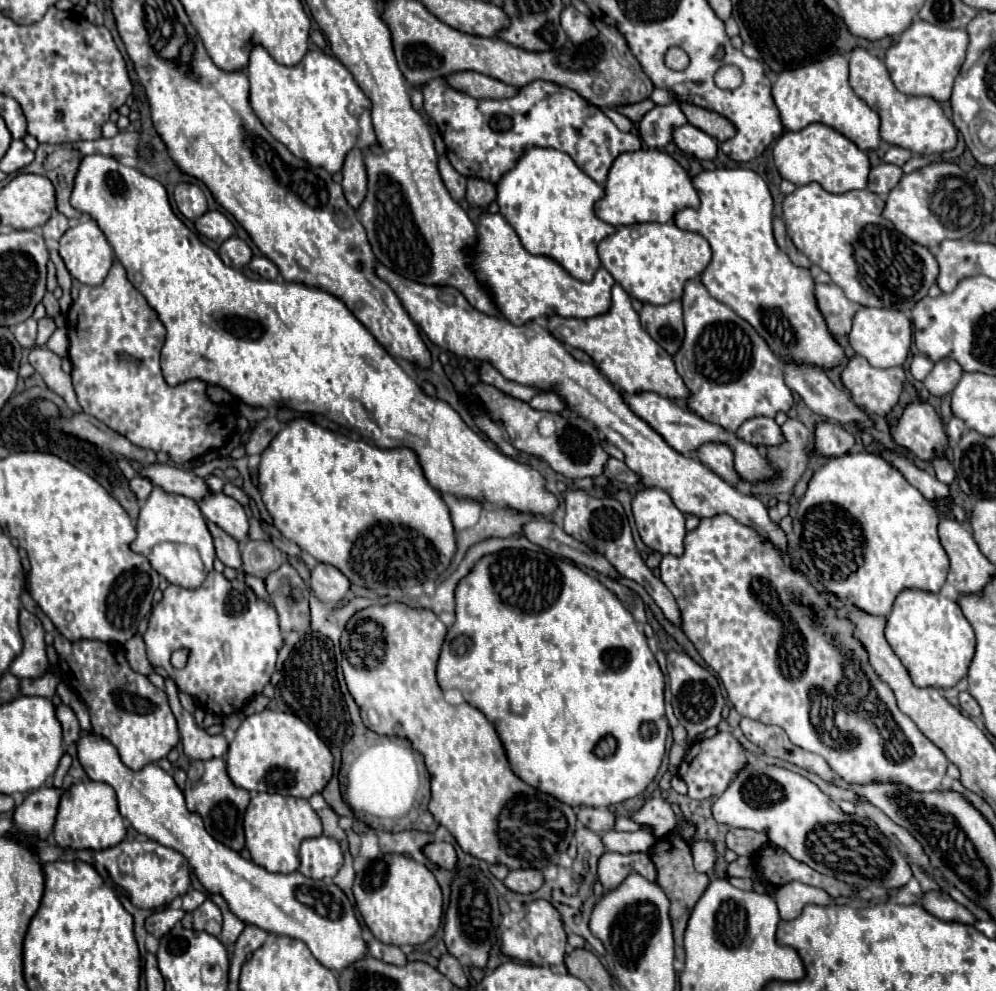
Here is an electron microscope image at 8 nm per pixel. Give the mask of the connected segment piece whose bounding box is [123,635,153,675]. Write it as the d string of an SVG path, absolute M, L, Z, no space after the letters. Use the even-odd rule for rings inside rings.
M141 635L131 637L131 641L127 641L123 647L125 647L127 661L129 661L129 665L131 665L131 669L133 669L135 673L141 673L141 675L153 673L149 661L147 661L146 647L143 645Z

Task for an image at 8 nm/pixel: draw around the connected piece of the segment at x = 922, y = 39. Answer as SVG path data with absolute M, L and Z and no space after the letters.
M915 19L911 27L887 49L885 65L891 81L905 95L929 95L935 101L947 101L959 69L965 61L969 37L965 29L943 29L927 21Z

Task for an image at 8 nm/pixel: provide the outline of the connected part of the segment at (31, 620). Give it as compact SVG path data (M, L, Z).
M22 608L19 615L19 628L23 635L23 651L21 655L15 657L9 671L19 679L41 677L47 669L43 625L33 613Z

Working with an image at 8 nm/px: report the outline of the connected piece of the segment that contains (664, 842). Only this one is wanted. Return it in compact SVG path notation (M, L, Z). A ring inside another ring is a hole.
M667 833L663 837L659 837L653 845L653 849L649 851L655 867L657 867L657 883L663 887L663 891L667 893L669 901L671 901L671 923L673 923L673 933L675 933L675 959L685 961L685 951L683 951L683 933L685 933L685 925L687 919L695 907L695 903L699 901L701 893L705 891L709 877L705 873L697 873L693 869L693 857L691 857L691 849L689 845L681 839L681 835L677 833Z

